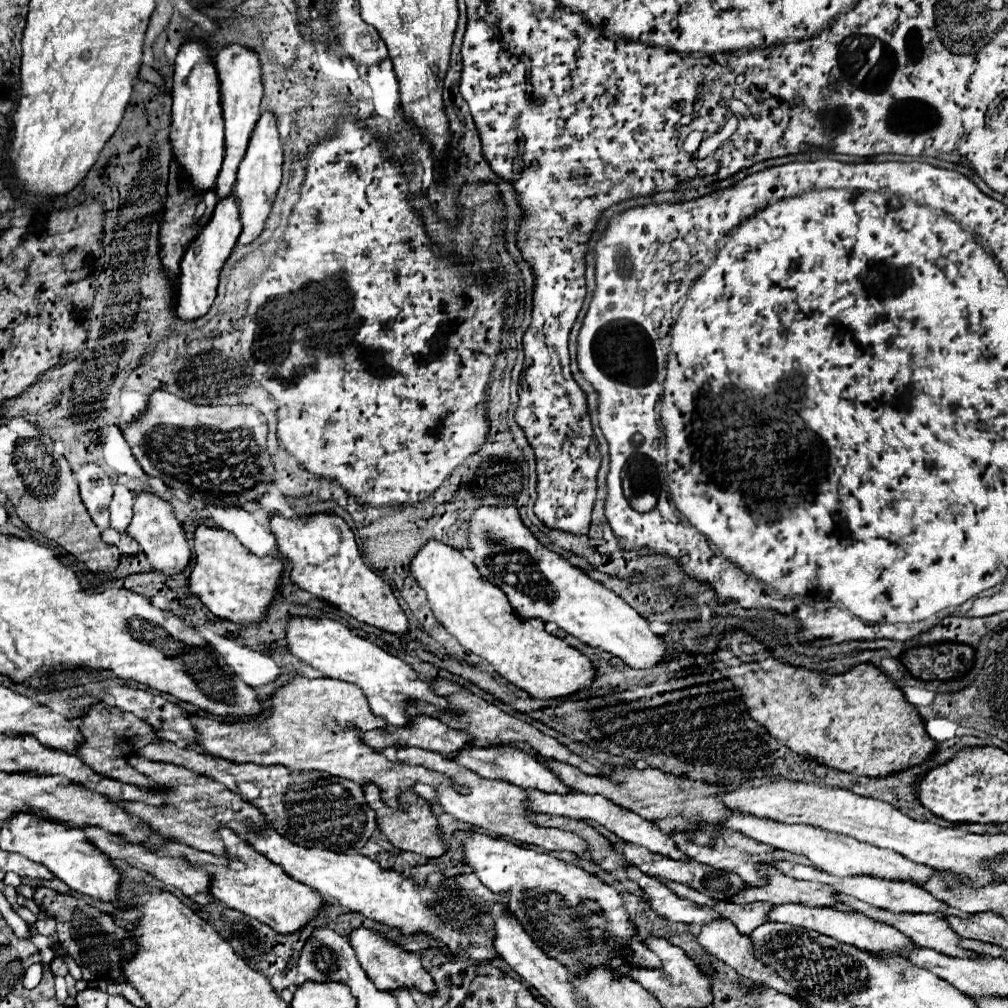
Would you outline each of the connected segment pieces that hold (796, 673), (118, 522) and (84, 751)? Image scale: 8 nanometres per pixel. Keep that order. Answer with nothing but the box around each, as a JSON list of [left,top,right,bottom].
[[734,663,936,777],[110,485,134,531],[76,705,158,789]]

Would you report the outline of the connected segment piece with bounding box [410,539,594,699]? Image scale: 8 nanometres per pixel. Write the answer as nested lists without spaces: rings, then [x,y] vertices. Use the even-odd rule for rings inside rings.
[[[430,539],[414,555],[410,573],[426,591],[430,609],[444,629],[454,635],[464,649],[486,659],[504,679],[532,697],[568,697],[590,685],[594,677],[592,663],[564,639],[546,633],[542,619],[518,621],[518,617],[512,615],[504,591],[484,579],[462,551]]]

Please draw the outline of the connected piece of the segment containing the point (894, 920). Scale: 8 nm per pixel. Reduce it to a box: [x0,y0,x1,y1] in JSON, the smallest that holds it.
[860,903,972,957]

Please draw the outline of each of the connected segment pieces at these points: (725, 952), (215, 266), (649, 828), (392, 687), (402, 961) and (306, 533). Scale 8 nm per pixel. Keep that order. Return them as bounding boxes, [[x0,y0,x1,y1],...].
[[694,919,772,983],[176,195,242,319],[526,789,688,859],[284,615,448,727],[350,927,434,993],[270,513,408,635]]

